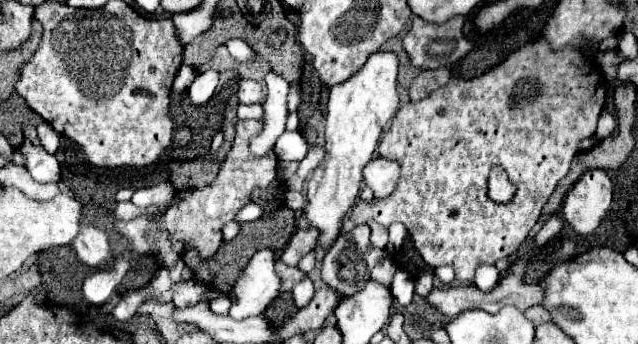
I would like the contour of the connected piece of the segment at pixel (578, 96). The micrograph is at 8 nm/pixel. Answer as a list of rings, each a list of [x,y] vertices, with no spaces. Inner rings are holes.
[[[537,37],[511,53],[491,71],[475,79],[451,79],[429,97],[403,105],[393,117],[391,129],[379,143],[379,155],[401,165],[397,189],[389,197],[375,199],[373,203],[359,201],[351,217],[357,223],[377,219],[385,227],[393,221],[401,221],[427,265],[453,265],[455,279],[471,285],[479,263],[495,265],[495,261],[515,253],[525,241],[559,179],[569,171],[571,159],[577,155],[579,141],[591,137],[595,131],[597,119],[603,111],[605,93],[607,81],[595,59],[585,59],[585,55],[581,57],[579,49],[573,51],[565,47],[555,51],[545,37]],[[491,161],[493,167],[502,166],[509,179],[517,185],[517,193],[507,205],[497,205],[487,197]]]

